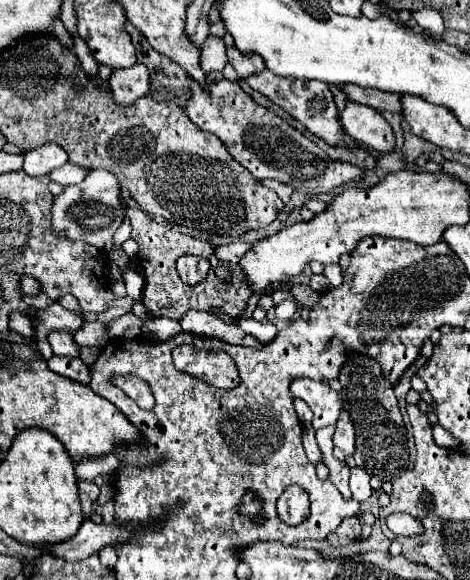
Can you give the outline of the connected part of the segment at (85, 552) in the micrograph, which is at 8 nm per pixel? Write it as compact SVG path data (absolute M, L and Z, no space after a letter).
M84 519L82 527L78 529L78 533L64 541L64 543L50 543L48 547L44 547L48 553L52 553L54 557L60 559L68 559L68 561L78 561L78 559L86 559L92 553L98 553L104 545L112 545L114 541L124 541L128 539L130 533L122 527L112 525L96 525L90 519Z

